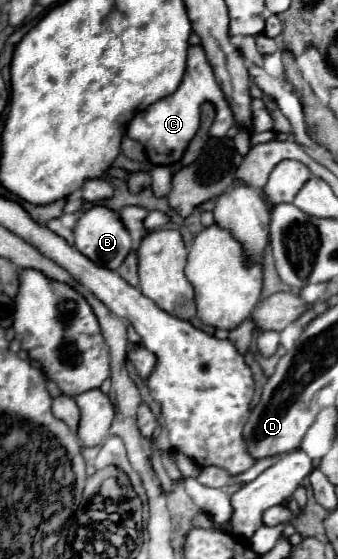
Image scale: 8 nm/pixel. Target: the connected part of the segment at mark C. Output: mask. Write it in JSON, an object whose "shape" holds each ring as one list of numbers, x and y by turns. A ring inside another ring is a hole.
{"shape":[[196,45,196,47,188,49,188,63,186,63,186,73,180,83,180,89,174,95,150,105,146,111,136,113,128,125,126,135,144,145,146,155,154,165,172,167,182,159,186,145,192,141,192,137,196,135,196,131,200,127,200,105,204,101,212,101,216,105,216,121,210,127,210,135,224,137,226,131,234,125,234,117,232,117,232,111,230,111,216,79,214,79,212,67,206,61,204,49,200,45]]}

